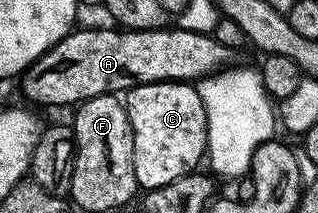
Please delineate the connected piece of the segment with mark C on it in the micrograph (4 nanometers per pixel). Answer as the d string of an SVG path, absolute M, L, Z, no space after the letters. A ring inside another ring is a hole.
M156 81L136 85L124 94L125 110L133 128L133 158L135 179L142 190L162 189L167 183L194 172L206 156L208 143L208 119L203 99L192 84L183 81Z

